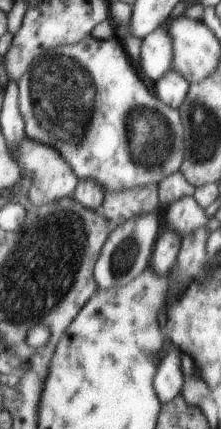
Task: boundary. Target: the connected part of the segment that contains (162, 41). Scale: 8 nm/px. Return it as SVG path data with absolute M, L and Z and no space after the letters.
M165 24L143 40L140 68L154 83L171 68L171 52L171 42L165 31Z

